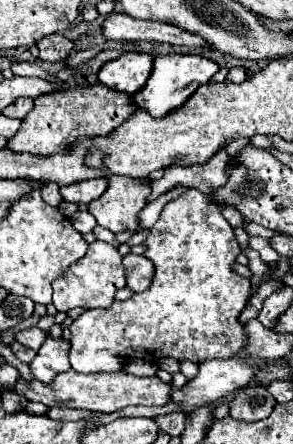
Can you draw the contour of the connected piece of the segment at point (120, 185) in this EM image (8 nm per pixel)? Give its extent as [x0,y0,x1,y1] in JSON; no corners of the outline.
[88,173,150,233]

